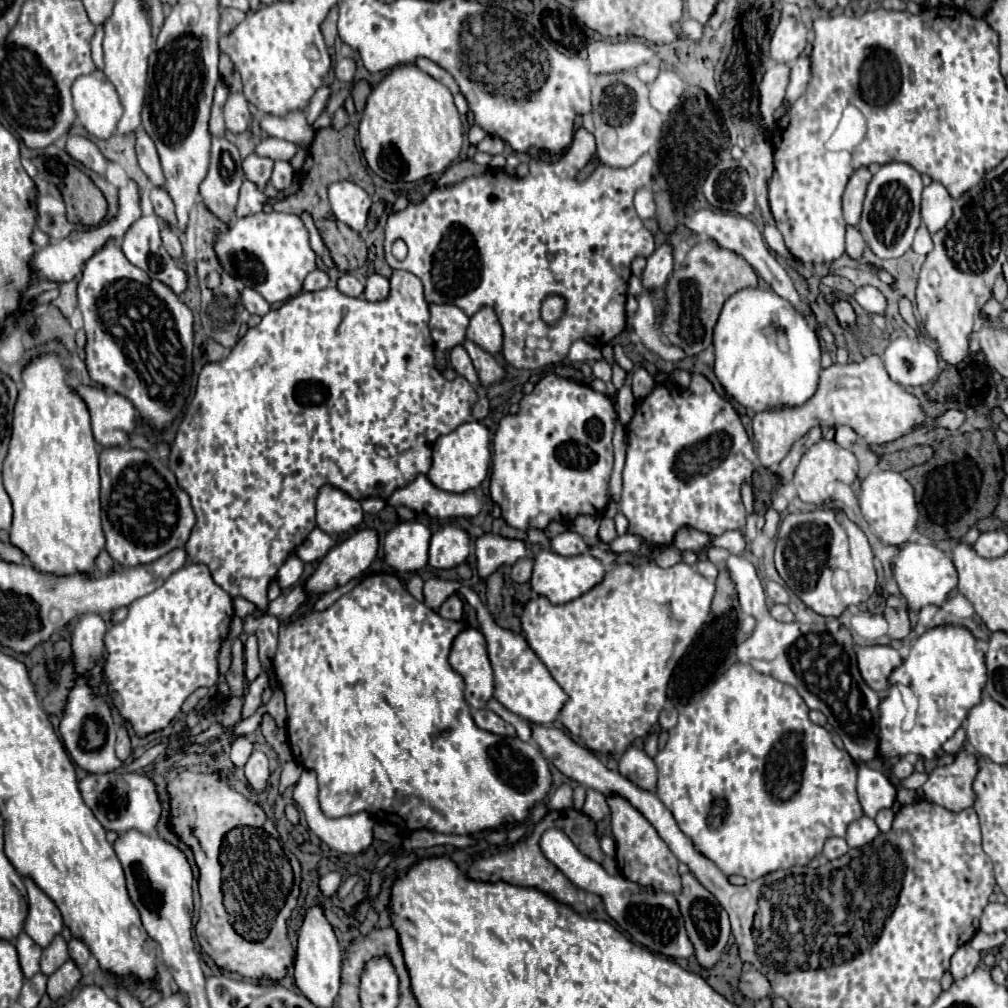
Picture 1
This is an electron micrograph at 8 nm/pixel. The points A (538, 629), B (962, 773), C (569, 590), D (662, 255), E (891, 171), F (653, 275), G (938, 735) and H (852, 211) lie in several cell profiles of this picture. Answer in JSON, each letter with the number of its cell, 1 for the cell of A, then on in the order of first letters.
{"A":1,"B":2,"C":3,"D":4,"E":5,"F":4,"G":6,"H":7}

